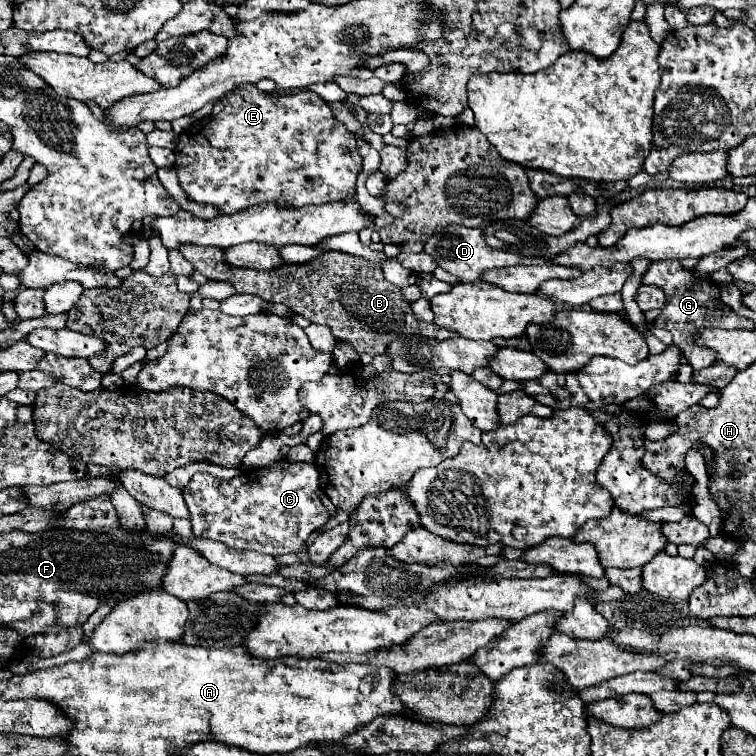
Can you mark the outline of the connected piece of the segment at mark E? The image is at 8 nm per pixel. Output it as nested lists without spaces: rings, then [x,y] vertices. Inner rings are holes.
[[[245,85],[225,95],[221,103],[225,109],[219,115],[193,123],[179,135],[175,147],[177,179],[191,201],[209,203],[221,213],[237,213],[261,203],[277,203],[283,207],[333,203],[355,193],[355,179],[363,163],[357,153],[357,141],[347,127],[333,117],[319,95],[301,91],[297,95],[269,97],[255,85]]]

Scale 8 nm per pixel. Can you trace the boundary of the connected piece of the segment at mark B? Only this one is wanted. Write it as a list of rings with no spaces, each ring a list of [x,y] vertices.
[[[181,245],[181,253],[191,265],[195,265],[195,271],[203,273],[207,279],[229,281],[237,293],[251,293],[269,303],[283,303],[311,323],[327,325],[333,337],[341,343],[349,343],[359,357],[363,353],[373,357],[381,355],[385,353],[387,343],[407,335],[423,335],[439,341],[457,337],[455,331],[445,331],[435,327],[435,323],[419,321],[413,315],[411,303],[403,299],[401,287],[395,287],[385,279],[379,263],[343,251],[325,251],[307,263],[281,265],[273,271],[229,267],[223,261],[223,251],[213,247]]]

